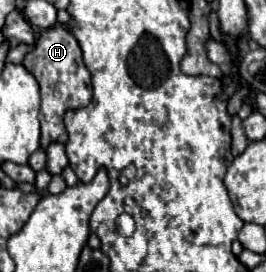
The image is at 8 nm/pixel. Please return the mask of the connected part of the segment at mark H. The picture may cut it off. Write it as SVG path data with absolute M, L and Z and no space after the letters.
M54 25L46 29L38 41L34 43L34 49L26 53L22 65L36 77L40 85L42 95L42 109L40 109L40 125L42 125L42 139L40 145L48 147L50 143L66 143L68 133L64 125L64 115L70 109L86 107L92 101L92 83L90 73L82 61L82 51L74 35L62 27Z

